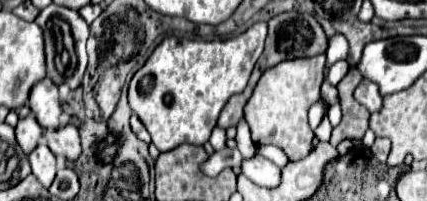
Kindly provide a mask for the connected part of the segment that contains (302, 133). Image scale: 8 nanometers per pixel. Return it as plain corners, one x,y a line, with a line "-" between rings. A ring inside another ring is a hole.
321,54
317,58
285,60
273,68
267,68
261,74
249,102
245,104
245,120
251,128
251,138
257,146
275,144
283,148
291,160
303,158
303,154
313,150
314,134
307,124
307,110
321,94
323,66
325,56

